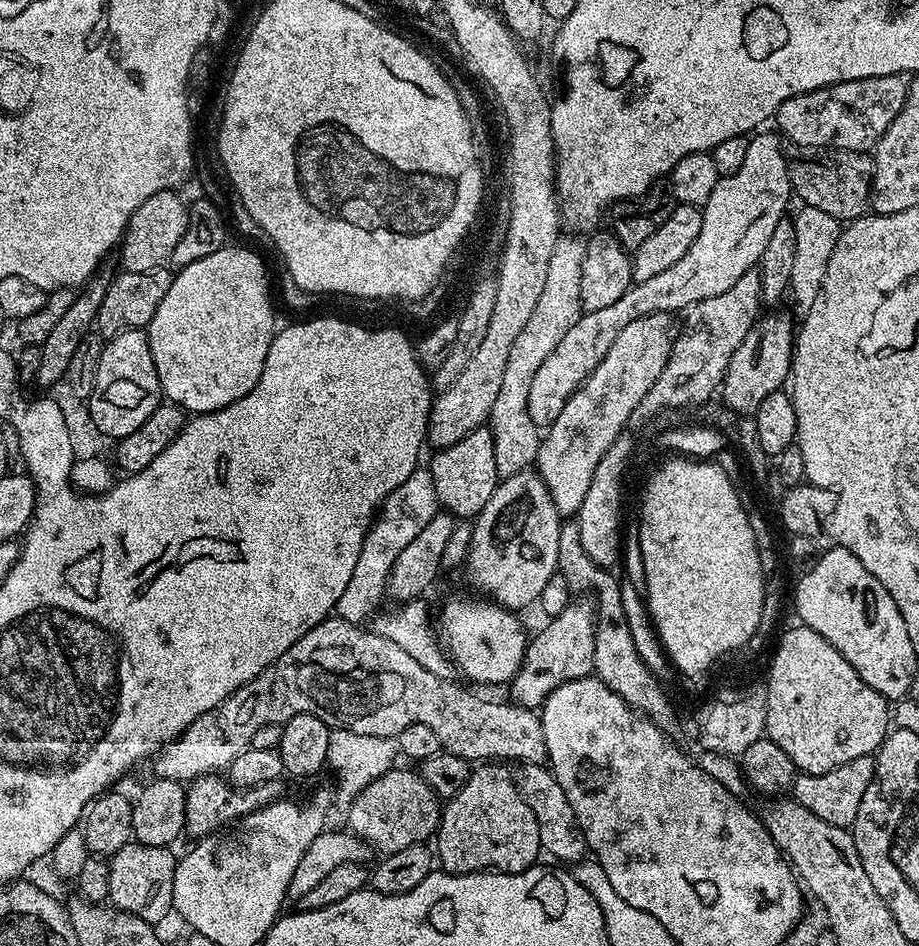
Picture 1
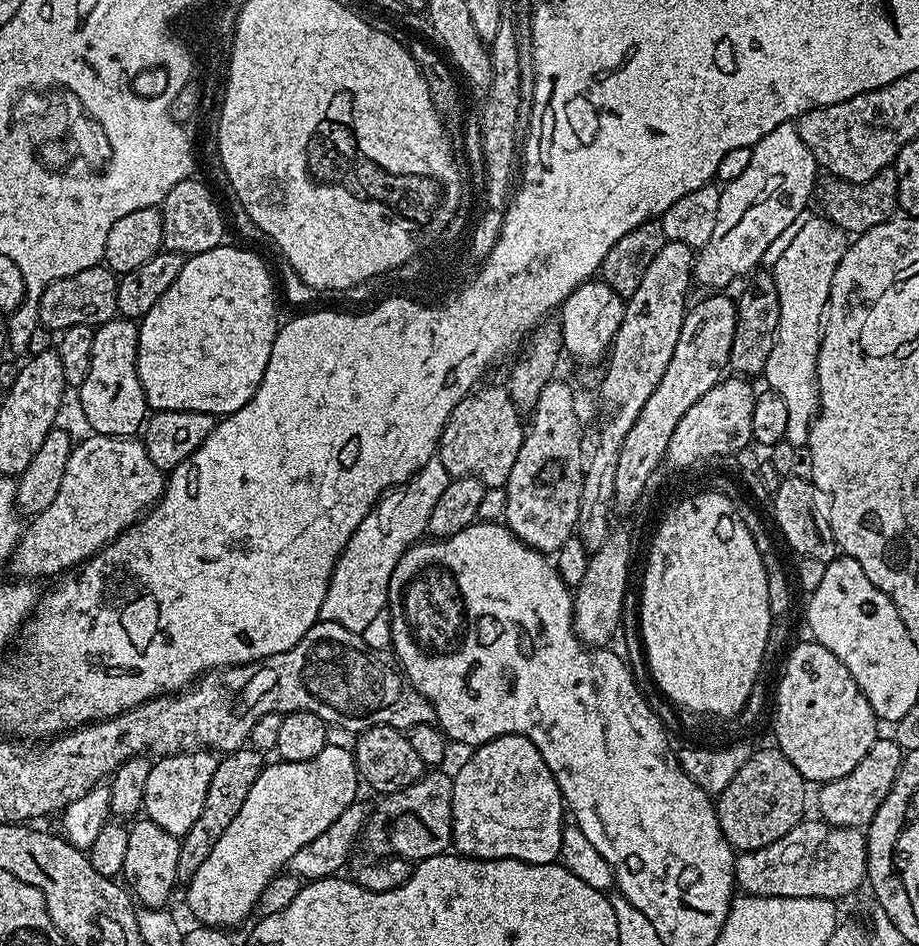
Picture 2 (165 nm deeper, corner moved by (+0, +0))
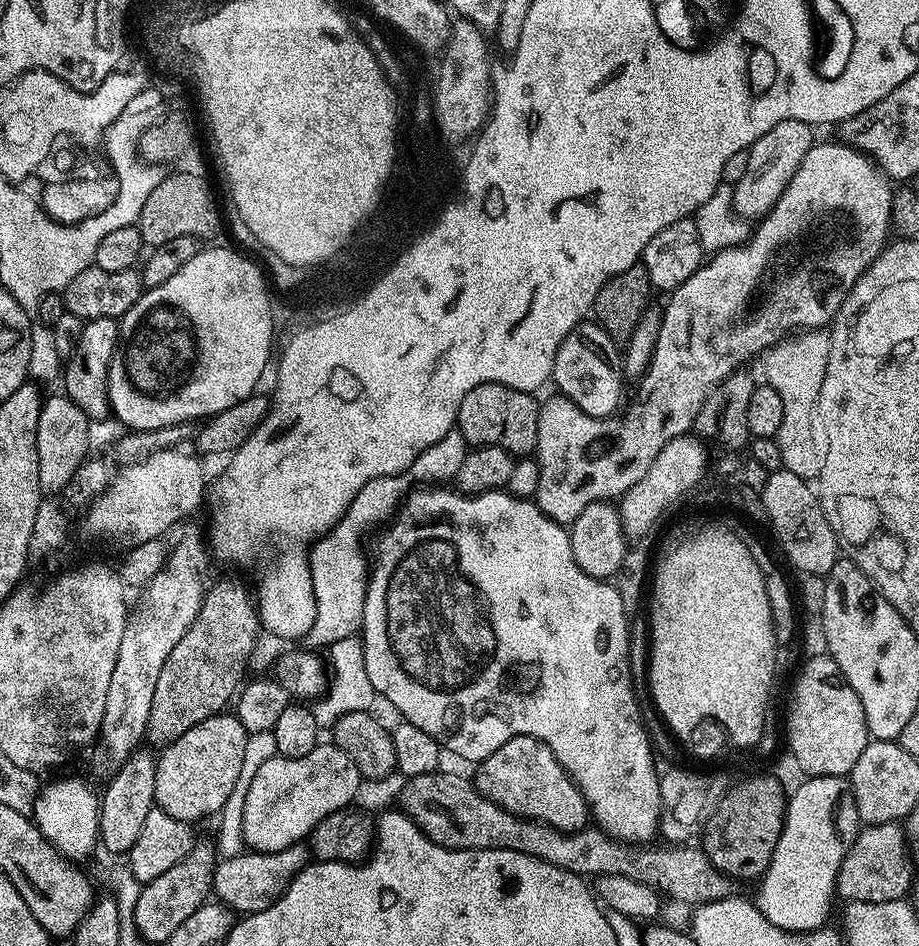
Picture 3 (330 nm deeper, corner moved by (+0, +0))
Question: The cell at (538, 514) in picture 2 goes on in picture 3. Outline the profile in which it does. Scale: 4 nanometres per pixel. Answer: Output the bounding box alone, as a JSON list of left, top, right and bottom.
[534,142,894,526]

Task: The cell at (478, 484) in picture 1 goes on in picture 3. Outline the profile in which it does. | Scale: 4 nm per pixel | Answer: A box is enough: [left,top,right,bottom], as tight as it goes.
[456,384,540,458]

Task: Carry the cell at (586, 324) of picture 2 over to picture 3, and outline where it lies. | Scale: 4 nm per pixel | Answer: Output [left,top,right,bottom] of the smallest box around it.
[552,322,626,417]

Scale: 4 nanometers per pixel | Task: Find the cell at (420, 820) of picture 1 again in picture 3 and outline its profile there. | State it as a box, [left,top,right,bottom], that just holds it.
[212,843,310,914]

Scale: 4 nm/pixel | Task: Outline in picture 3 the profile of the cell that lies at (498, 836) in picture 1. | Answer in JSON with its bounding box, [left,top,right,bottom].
[474,736,589,832]

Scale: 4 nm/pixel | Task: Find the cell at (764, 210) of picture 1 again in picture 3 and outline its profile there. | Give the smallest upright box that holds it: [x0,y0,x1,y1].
[733,120,814,222]

